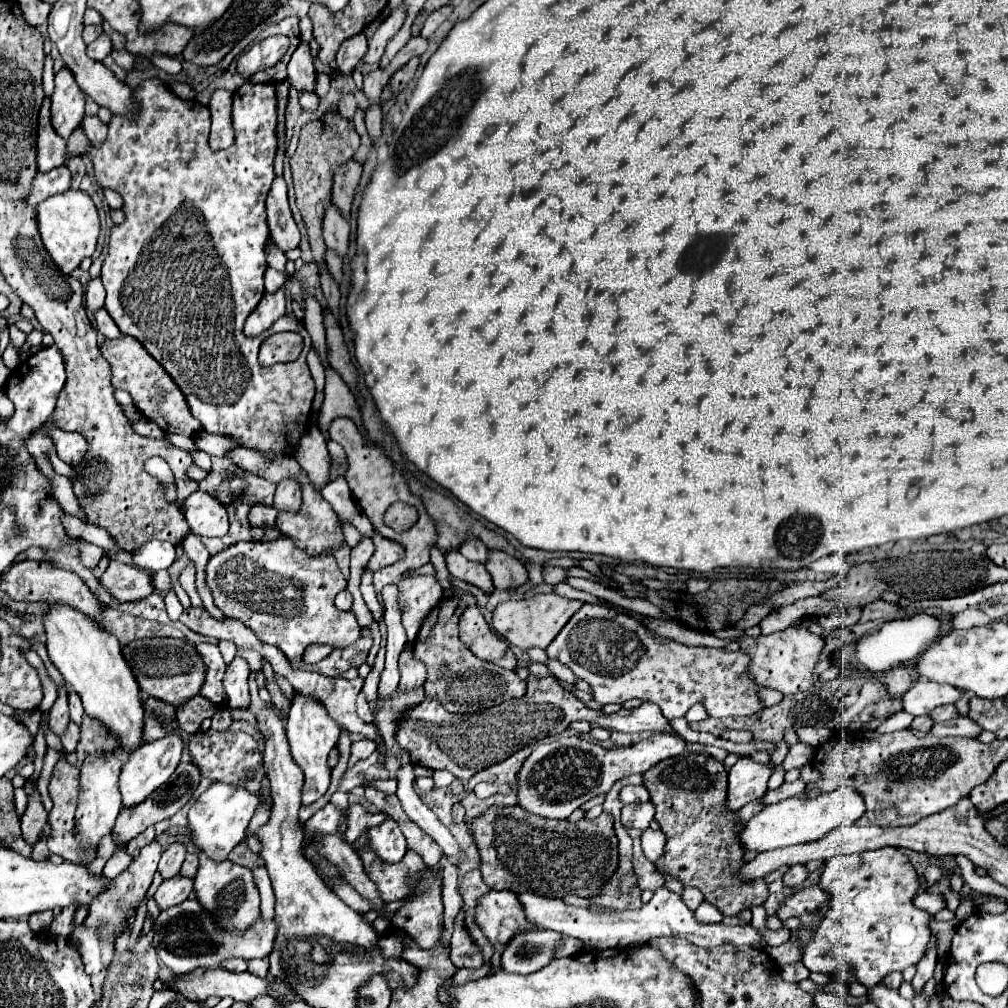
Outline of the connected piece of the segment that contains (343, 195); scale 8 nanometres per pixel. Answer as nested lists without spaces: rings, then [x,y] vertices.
[[[351,159],[345,165],[341,165],[337,169],[337,173],[335,173],[333,203],[337,205],[337,209],[341,211],[341,215],[347,221],[351,219],[351,205],[353,205],[355,191],[359,187],[359,179],[361,179],[361,165],[355,159]]]

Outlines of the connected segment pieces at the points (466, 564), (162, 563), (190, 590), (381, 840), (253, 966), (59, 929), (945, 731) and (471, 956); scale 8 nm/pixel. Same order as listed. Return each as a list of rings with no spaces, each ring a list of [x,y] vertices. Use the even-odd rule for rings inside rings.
[[[449,551],[445,555],[445,561],[447,561],[447,569],[453,577],[457,577],[461,581],[467,581],[467,583],[473,583],[479,589],[483,589],[485,593],[491,593],[495,589],[491,575],[487,573],[483,563],[469,561],[459,551]]]
[[[151,541],[133,551],[133,563],[147,569],[147,571],[157,571],[157,569],[167,569],[175,561],[175,545],[169,541]]]
[[[185,569],[185,571],[181,573],[181,579],[179,579],[179,581],[181,581],[181,587],[187,591],[191,603],[193,603],[195,607],[203,607],[199,595],[197,595],[197,589],[195,589],[195,571],[193,571],[193,569]]]
[[[385,819],[381,825],[367,831],[367,847],[383,863],[399,863],[407,851],[407,841],[393,819]]]
[[[251,959],[247,961],[248,972],[253,975],[259,975],[259,977],[267,977],[269,973],[269,963],[263,959]]]
[[[67,907],[65,911],[61,911],[55,919],[53,919],[53,923],[49,925],[49,933],[51,935],[71,935],[73,933],[73,915],[75,915],[75,911],[73,911],[73,907]]]
[[[957,717],[953,721],[945,721],[945,723],[935,723],[931,733],[937,737],[945,737],[945,735],[961,735],[961,737],[977,737],[983,729],[977,727],[977,723],[973,723],[969,717]]]
[[[463,913],[455,919],[455,933],[451,937],[451,961],[459,969],[477,969],[483,965],[479,947],[469,939],[467,931],[463,929]]]

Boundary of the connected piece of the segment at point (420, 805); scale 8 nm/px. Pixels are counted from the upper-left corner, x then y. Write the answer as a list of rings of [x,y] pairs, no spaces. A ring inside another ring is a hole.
[[[405,765],[405,767],[401,767],[397,771],[397,783],[399,783],[397,797],[399,797],[401,805],[403,805],[403,811],[427,835],[431,835],[431,839],[435,843],[439,843],[439,847],[445,851],[445,855],[455,857],[459,861],[457,865],[461,865],[467,859],[467,855],[455,843],[455,837],[449,833],[449,829],[443,827],[443,823],[437,819],[437,815],[419,799],[419,795],[413,789],[413,781],[415,781],[415,777],[413,777],[413,765]]]

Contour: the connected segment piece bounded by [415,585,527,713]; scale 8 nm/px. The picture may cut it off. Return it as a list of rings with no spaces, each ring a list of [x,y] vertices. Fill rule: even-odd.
[[[457,585],[449,587],[449,597],[443,597],[437,607],[421,621],[417,639],[415,639],[415,655],[421,659],[427,667],[427,679],[425,679],[425,695],[437,695],[441,697],[441,703],[451,713],[471,713],[481,711],[487,707],[493,707],[497,703],[509,701],[513,697],[523,697],[527,691],[527,683],[519,679],[515,671],[501,669],[493,663],[485,663],[483,659],[475,657],[465,643],[459,639],[459,617],[471,605],[475,605],[475,595],[459,589]],[[441,663],[449,665],[449,673],[441,675],[439,667]]]

